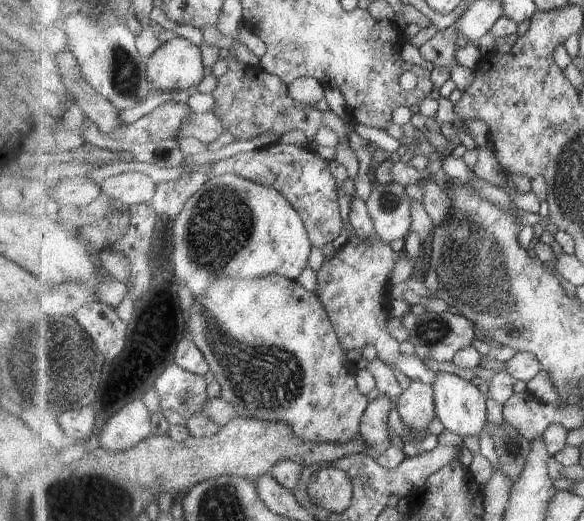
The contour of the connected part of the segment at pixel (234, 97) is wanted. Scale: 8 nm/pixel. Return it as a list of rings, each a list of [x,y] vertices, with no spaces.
[[[240,65],[237,70],[229,70],[219,77],[219,83],[212,93],[215,98],[215,109],[212,116],[218,116],[229,128],[236,140],[252,140],[260,134],[272,132],[278,137],[286,132],[301,130],[309,141],[322,127],[333,126],[339,134],[340,143],[348,145],[350,125],[337,114],[323,113],[315,105],[307,105],[294,100],[289,93],[289,86],[279,77],[267,73],[261,66]]]

